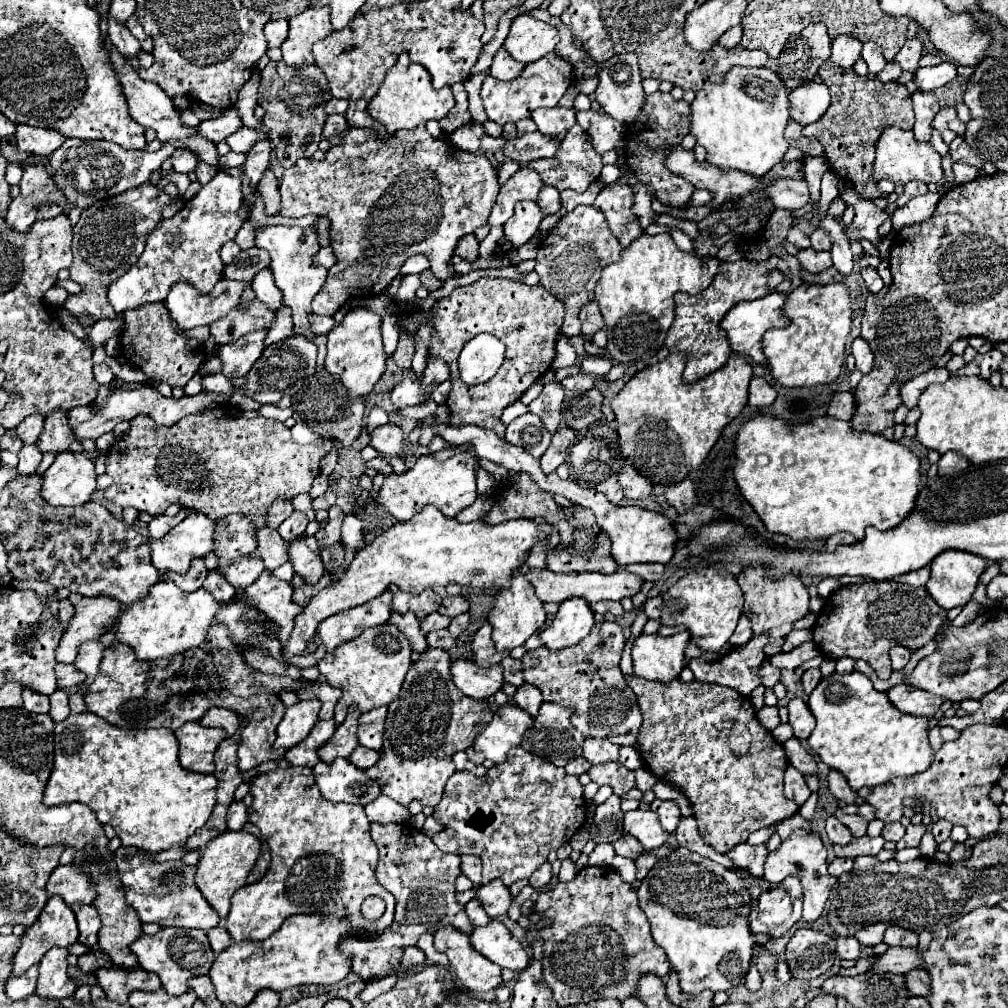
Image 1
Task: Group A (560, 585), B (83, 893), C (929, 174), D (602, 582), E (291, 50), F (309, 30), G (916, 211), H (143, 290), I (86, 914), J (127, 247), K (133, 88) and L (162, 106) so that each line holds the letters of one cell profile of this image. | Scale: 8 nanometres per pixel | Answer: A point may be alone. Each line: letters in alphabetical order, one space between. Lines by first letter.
A D
B
C
E F
G
H
I
J
K L

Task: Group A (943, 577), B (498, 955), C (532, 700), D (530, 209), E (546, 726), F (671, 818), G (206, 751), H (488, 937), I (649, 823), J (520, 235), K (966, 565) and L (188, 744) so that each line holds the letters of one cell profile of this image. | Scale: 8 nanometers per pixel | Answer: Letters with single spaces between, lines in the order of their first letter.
A K
B H
C
D J
E
F
G L
I

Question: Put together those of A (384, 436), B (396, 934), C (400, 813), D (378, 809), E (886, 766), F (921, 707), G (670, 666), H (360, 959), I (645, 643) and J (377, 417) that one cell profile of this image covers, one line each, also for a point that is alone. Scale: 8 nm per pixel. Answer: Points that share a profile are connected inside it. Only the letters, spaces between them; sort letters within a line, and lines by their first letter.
A
B H
C D
E
F
G I
J

